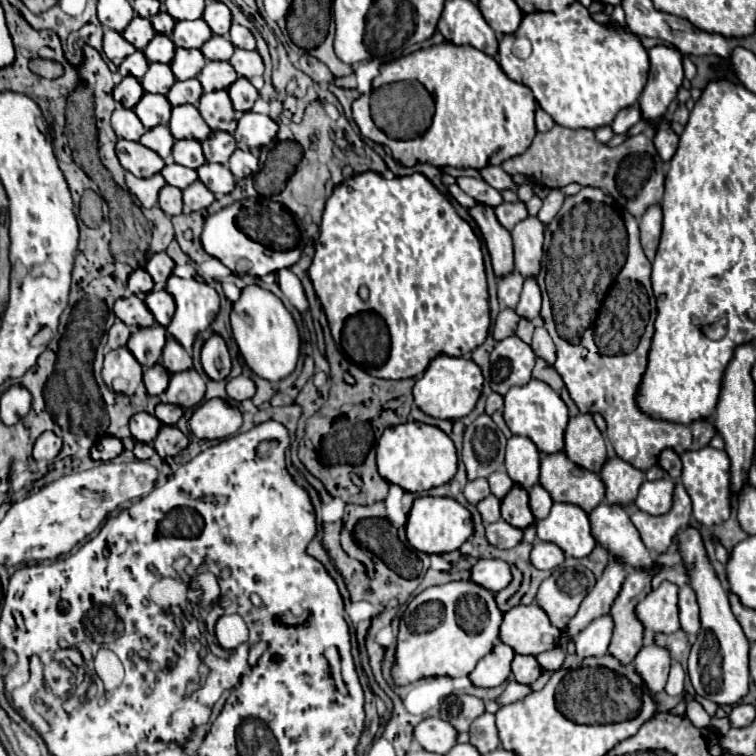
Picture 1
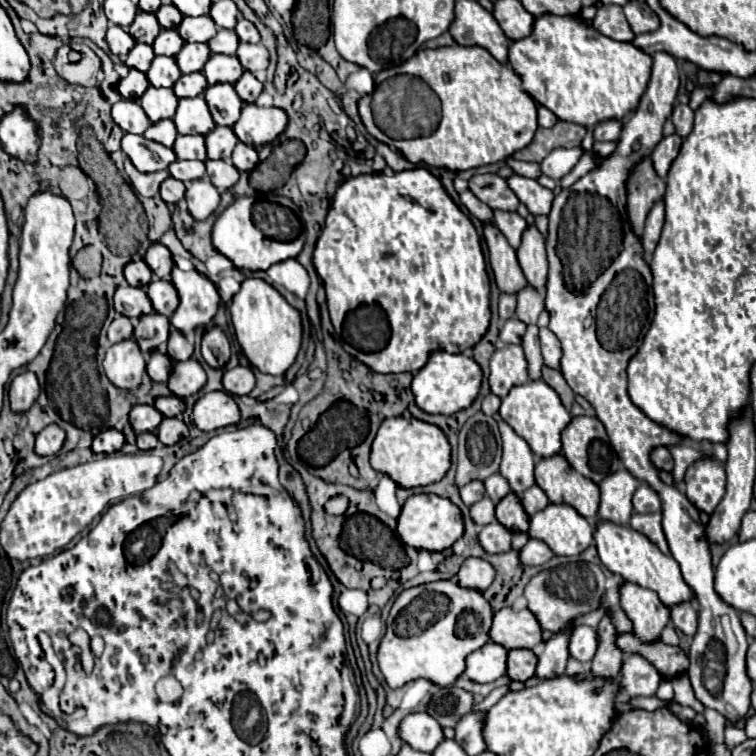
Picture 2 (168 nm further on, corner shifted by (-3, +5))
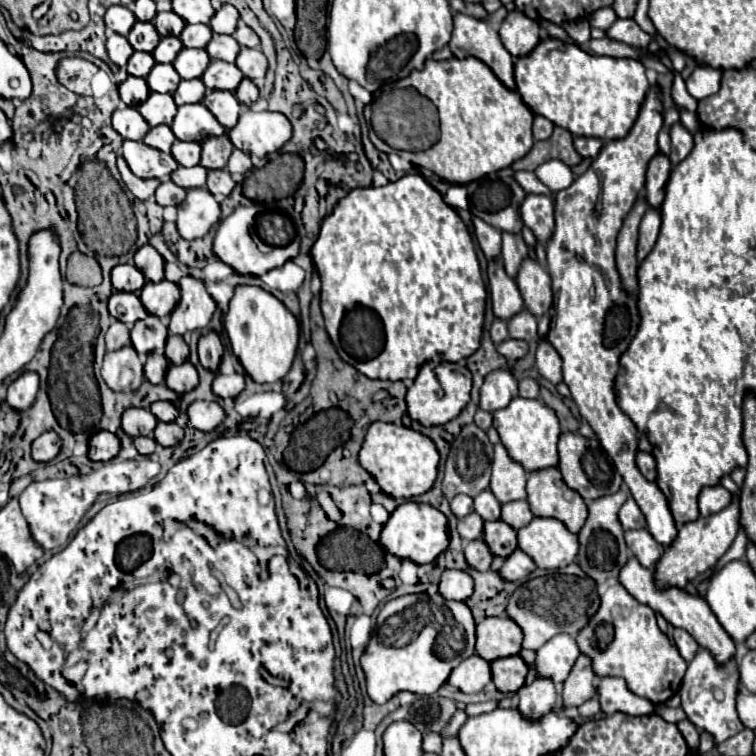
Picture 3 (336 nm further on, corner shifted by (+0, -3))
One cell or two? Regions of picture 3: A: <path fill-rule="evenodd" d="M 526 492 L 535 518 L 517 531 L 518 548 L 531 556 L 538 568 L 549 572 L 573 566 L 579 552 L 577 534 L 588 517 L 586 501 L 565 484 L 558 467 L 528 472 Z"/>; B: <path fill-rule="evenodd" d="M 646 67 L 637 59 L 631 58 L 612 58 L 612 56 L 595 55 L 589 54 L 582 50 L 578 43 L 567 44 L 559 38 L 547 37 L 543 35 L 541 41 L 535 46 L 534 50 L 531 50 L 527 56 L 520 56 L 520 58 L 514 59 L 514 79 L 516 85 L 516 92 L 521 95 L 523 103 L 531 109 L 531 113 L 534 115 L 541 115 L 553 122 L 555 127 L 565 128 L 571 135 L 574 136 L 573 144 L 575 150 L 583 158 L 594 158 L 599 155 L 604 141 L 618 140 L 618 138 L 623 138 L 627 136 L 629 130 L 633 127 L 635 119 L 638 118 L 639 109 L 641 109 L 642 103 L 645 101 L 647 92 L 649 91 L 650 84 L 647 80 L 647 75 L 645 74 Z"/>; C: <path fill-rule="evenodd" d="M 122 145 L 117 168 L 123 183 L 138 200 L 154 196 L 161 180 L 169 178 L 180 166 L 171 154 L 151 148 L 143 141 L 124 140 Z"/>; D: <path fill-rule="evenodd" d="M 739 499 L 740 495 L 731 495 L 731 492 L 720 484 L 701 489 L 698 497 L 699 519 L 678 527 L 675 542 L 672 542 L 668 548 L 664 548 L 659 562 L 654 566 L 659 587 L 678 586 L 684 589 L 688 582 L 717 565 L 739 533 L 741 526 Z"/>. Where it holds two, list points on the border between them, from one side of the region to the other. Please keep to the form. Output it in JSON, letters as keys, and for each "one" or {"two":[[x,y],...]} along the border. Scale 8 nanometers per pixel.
{"A":{"two":[[535,517],[556,517],[570,531],[576,534]]},"B":{"two":[[574,137],[577,135],[594,136],[603,141]]},"C":{"two":[[121,153],[128,167],[138,177],[158,178],[160,180]]},"D":{"two":[[732,495],[725,507],[708,516],[700,517]]}}

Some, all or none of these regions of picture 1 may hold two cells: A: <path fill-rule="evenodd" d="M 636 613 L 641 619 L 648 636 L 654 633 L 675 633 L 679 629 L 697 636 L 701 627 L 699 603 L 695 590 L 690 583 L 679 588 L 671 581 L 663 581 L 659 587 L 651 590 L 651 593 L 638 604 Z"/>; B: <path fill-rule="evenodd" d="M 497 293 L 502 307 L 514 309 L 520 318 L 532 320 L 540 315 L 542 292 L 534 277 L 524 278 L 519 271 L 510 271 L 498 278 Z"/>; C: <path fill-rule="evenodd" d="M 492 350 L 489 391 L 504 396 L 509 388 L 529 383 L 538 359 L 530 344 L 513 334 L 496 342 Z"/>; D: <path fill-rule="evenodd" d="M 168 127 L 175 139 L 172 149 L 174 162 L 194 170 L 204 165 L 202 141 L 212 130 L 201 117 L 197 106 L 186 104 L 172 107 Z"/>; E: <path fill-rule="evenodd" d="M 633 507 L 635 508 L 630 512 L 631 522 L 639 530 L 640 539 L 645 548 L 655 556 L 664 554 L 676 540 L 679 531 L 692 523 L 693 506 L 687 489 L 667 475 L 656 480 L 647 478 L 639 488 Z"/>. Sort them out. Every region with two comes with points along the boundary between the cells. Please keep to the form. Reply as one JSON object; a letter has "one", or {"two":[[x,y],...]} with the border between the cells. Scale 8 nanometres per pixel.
{"A":{"two":[[679,588],[677,591],[677,606],[681,628]]},"B":{"two":[[525,278],[522,282],[519,300],[515,308]]},"C":"one","D":{"two":[[175,140],[180,138],[196,138],[201,142]]},"E":{"two":[[677,483],[674,486],[672,507],[666,512],[654,515],[637,507],[635,508]]}}

